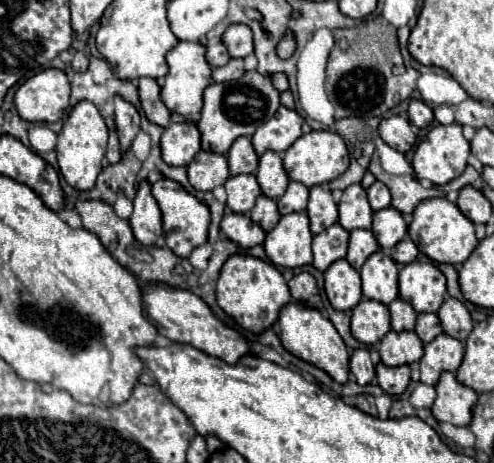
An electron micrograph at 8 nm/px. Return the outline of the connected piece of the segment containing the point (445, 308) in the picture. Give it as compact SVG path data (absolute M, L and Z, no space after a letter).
M448 297L438 309L438 317L440 317L444 333L448 333L450 337L458 341L466 341L466 337L472 331L472 317L462 301Z

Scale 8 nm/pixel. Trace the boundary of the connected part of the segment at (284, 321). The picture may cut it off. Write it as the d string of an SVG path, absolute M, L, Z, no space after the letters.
M288 303L282 311L280 311L280 339L282 345L296 357L324 369L334 381L338 383L346 383L348 381L348 359L350 359L350 351L344 345L342 337L338 335L338 331L334 329L334 325L330 323L330 319L326 319L318 309L308 307L308 303Z

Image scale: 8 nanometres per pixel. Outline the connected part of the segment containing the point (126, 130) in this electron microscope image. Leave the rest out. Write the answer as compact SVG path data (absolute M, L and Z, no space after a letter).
M120 95L114 97L114 117L116 117L116 131L120 137L122 153L132 145L138 129L140 129L140 115L132 103L122 99Z

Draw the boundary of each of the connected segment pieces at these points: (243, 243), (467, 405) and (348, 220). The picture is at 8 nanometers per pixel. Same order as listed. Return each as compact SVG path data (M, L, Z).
M248 213L224 215L220 229L228 239L238 243L240 247L254 247L258 243L264 243L266 237L264 229L258 223L252 223L252 219L248 219Z
M444 371L436 383L436 401L432 413L436 421L448 421L452 425L466 427L472 421L472 407L478 393L462 385L452 371Z
M360 183L350 185L342 199L338 201L338 211L340 211L340 219L338 223L346 229L372 229L372 207L368 203L368 195L366 189Z

